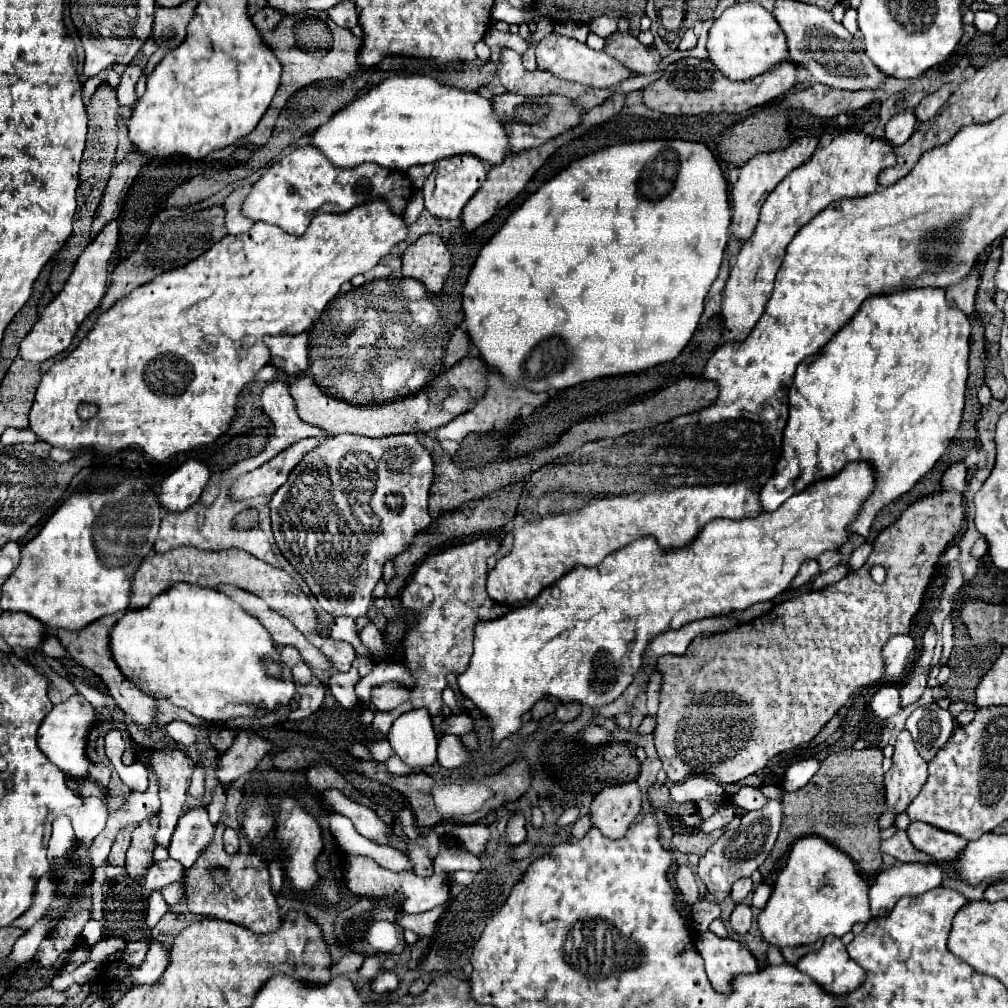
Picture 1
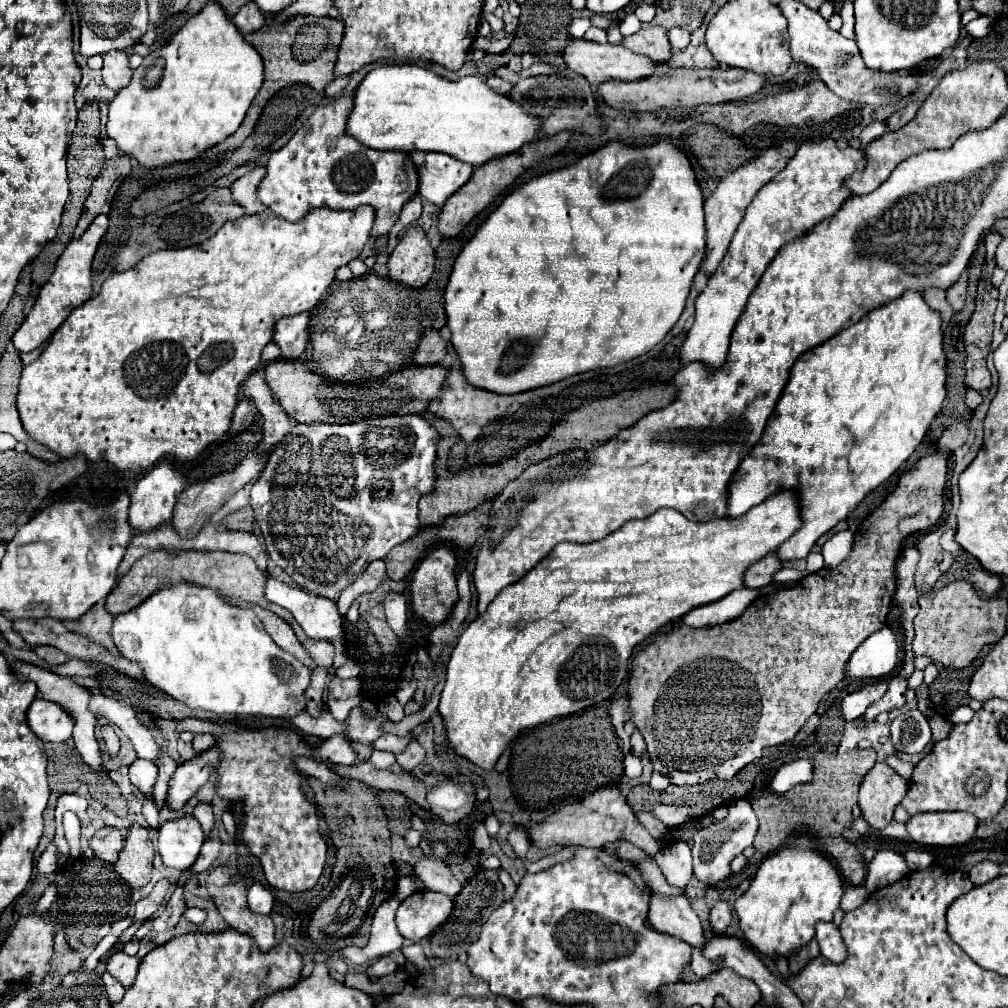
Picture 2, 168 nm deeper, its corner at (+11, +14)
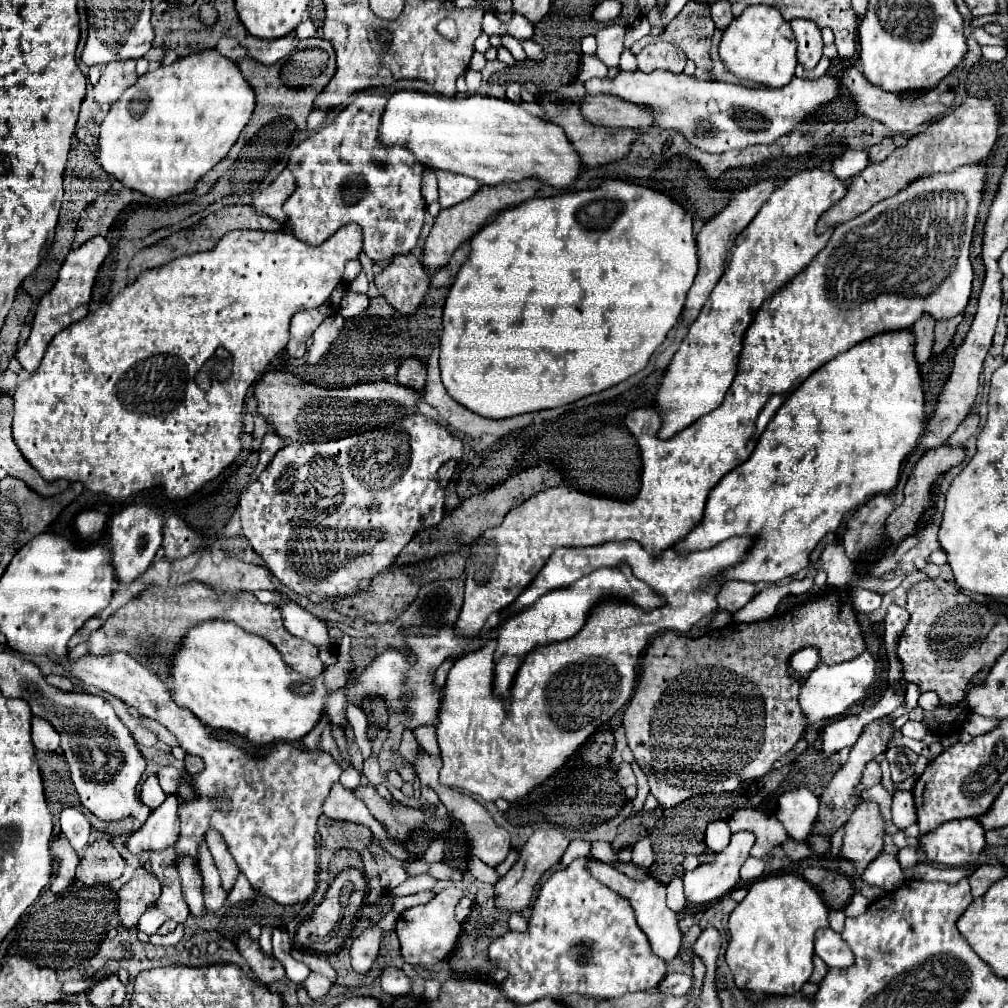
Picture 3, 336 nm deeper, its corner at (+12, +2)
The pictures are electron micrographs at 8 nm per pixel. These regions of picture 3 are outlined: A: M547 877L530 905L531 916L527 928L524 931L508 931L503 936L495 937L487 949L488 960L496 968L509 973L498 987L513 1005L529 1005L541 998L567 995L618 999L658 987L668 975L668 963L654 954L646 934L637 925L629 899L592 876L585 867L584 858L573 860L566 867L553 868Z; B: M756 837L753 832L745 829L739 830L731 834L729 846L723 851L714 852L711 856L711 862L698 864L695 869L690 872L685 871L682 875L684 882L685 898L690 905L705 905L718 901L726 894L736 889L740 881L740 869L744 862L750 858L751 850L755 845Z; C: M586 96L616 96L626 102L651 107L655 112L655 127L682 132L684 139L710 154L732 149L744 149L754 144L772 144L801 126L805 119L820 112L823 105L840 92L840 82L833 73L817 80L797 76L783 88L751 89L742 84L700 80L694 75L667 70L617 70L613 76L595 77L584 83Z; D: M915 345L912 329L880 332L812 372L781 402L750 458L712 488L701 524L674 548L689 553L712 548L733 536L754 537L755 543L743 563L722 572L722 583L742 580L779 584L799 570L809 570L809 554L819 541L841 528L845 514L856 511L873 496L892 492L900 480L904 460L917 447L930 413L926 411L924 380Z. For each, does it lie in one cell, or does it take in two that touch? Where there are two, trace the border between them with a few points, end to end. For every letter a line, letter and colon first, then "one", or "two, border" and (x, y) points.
A: one
B: one
C: one
D: one

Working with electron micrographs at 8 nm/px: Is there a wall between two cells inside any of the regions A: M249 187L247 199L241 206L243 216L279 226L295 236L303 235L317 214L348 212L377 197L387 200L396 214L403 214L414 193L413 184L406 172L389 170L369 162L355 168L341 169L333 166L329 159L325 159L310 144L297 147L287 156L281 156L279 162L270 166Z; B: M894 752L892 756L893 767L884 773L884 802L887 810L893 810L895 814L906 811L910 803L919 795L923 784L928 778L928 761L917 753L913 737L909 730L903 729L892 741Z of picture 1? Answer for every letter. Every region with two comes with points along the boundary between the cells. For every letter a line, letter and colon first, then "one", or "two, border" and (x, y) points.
A: one
B: one

